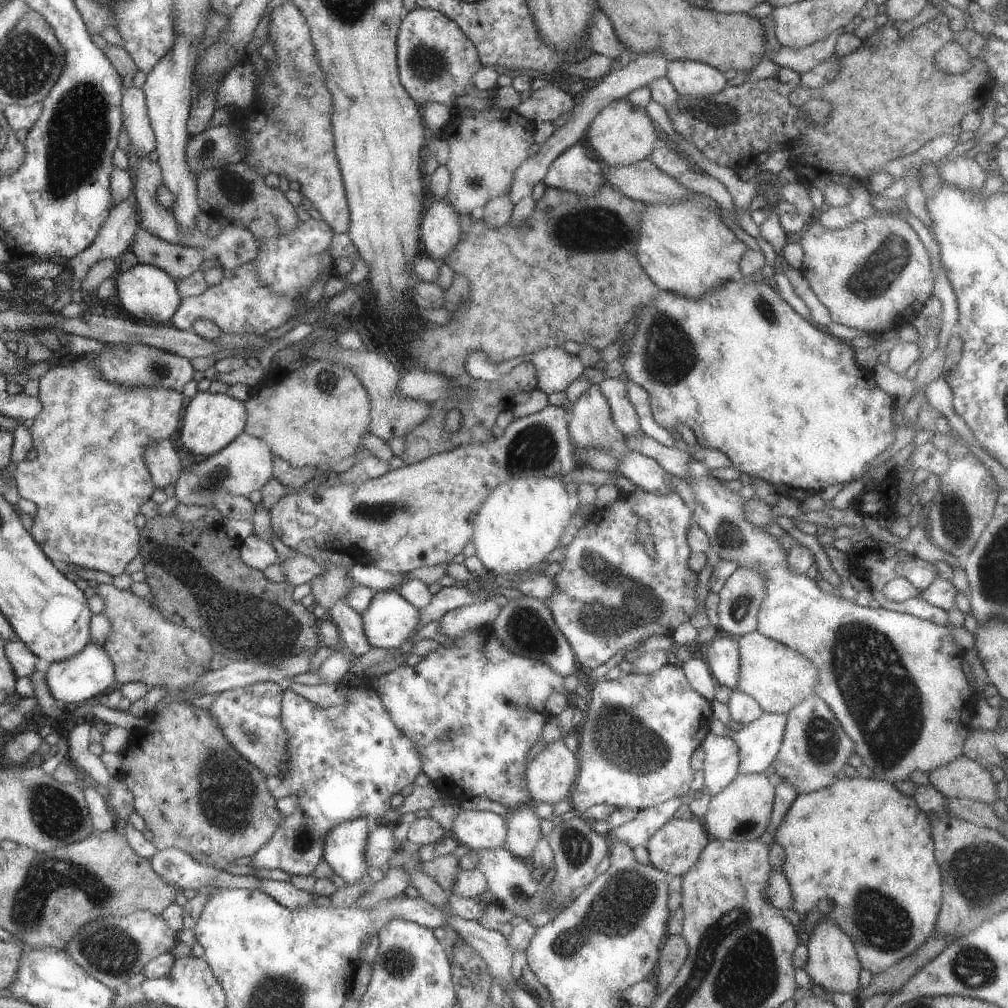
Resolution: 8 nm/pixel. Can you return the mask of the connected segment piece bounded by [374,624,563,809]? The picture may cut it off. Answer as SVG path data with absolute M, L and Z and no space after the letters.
M490 624L485 628L470 630L460 634L458 637L452 640L452 645L446 647L439 644L433 652L430 652L426 656L422 657L414 666L400 665L395 670L391 670L384 675L381 675L376 682L374 690L377 696L380 698L381 704L387 713L387 716L391 719L391 722L416 746L418 752L418 759L420 760L421 772L427 776L434 787L446 796L452 796L457 800L462 801L465 798L473 798L473 796L480 796L481 798L488 798L493 802L499 802L507 809L513 809L520 805L525 805L527 802L531 802L530 794L526 790L526 784L524 781L524 772L526 771L525 758L527 758L527 752L529 748L535 744L535 741L540 736L542 726L546 723L550 714L547 714L544 710L545 699L551 693L562 692L562 680L563 677L559 676L556 672L553 672L549 668L548 664L541 662L540 660L525 658L509 652L502 644L501 641L491 633Z

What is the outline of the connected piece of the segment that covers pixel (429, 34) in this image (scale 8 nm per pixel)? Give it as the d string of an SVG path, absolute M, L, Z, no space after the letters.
M417 6L409 10L400 20L395 46L399 82L420 109L429 102L438 102L454 111L454 100L464 95L467 89L474 87L471 78L480 67L477 51L459 27L440 12Z

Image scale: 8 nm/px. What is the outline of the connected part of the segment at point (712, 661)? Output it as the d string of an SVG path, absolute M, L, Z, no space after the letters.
M713 637L703 648L702 660L714 682L736 690L738 677L738 644L731 638Z

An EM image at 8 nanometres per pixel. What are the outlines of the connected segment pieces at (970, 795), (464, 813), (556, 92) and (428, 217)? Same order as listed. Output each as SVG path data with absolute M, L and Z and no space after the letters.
M957 755L925 774L928 784L945 799L960 798L991 804L998 798L989 771L963 755Z
M459 807L459 810L456 812L457 816L453 817L449 834L455 838L455 840L461 844L464 844L468 849L476 851L477 849L496 849L501 847L506 835L506 826L505 820L500 815L497 815L493 812L487 811L474 811L474 810L465 810Z
M548 84L536 90L529 90L516 111L532 123L552 122L574 106L573 98L555 84Z
M437 199L430 204L418 229L422 255L437 264L463 235L459 230L459 213L445 199Z

